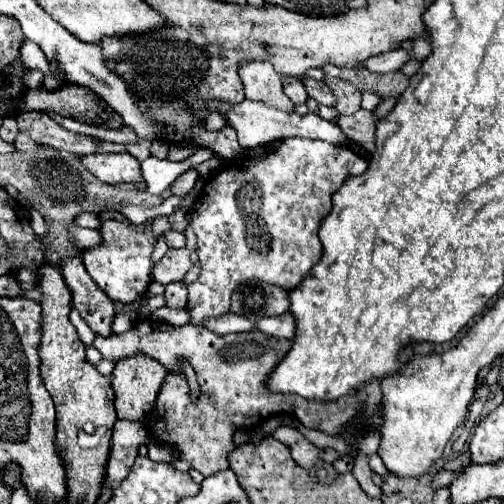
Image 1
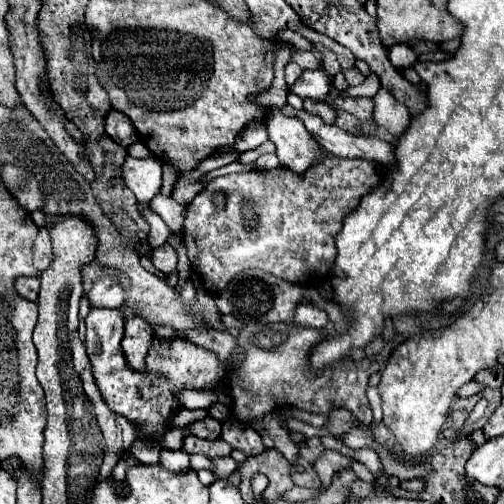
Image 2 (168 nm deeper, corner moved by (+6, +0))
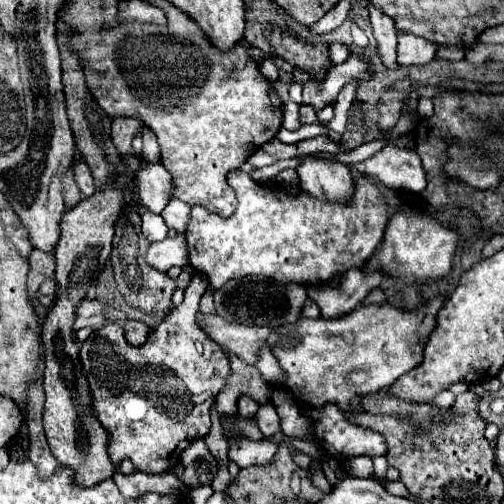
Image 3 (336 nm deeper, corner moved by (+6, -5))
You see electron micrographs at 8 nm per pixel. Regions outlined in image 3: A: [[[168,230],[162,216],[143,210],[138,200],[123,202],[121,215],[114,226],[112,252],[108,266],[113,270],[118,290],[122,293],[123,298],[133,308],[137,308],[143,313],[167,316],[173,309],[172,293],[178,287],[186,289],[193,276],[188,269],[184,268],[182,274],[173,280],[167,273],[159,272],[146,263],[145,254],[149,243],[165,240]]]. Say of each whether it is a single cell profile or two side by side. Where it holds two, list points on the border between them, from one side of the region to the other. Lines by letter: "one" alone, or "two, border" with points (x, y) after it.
A: two, border (142, 209), (140, 213), (140, 231), (149, 242)

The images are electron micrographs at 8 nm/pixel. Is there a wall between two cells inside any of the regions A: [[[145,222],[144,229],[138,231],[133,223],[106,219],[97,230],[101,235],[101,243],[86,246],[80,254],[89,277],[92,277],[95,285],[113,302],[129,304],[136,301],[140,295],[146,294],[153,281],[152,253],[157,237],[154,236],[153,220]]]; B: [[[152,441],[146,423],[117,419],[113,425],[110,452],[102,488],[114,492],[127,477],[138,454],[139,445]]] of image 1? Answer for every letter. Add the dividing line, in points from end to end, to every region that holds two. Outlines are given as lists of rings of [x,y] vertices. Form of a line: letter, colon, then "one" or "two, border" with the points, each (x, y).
A: one
B: one

